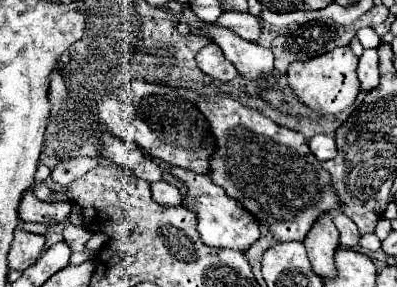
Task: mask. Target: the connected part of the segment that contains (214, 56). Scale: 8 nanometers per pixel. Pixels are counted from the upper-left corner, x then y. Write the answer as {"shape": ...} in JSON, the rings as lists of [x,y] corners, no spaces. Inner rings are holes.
{"shape":[[[210,43],[204,49],[200,49],[198,55],[196,55],[196,63],[204,73],[208,73],[214,79],[230,81],[238,75],[236,67],[224,57],[222,49],[216,43]]]}

